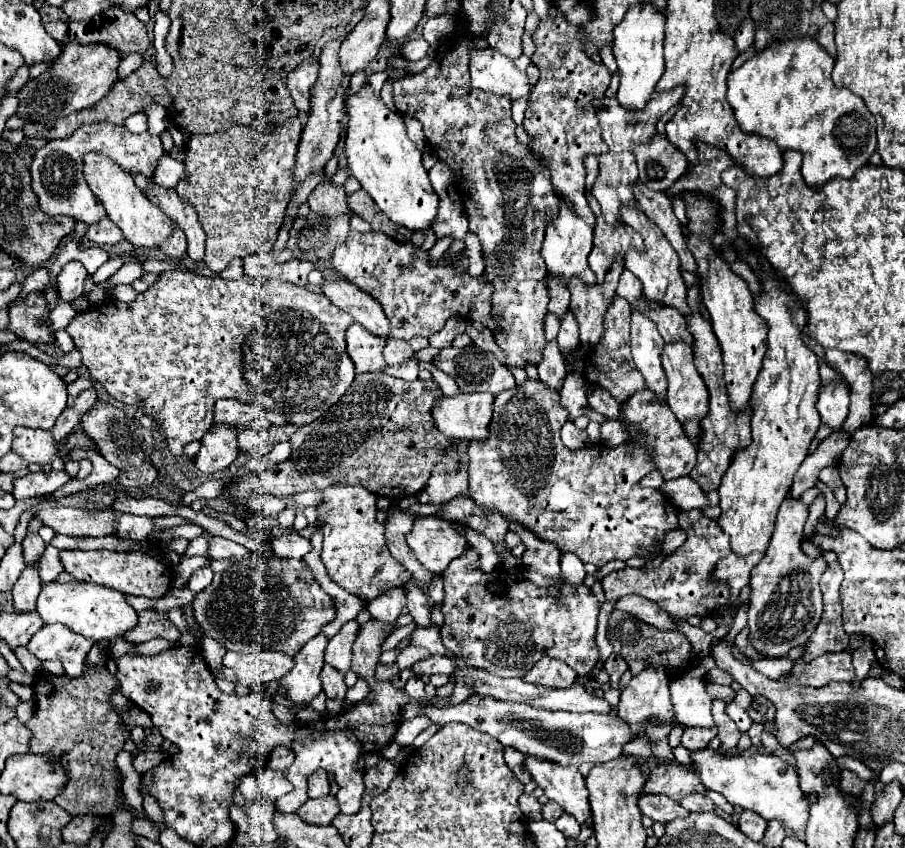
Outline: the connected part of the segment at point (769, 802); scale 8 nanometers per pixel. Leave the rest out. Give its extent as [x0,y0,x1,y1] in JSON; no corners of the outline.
[691,750,815,832]

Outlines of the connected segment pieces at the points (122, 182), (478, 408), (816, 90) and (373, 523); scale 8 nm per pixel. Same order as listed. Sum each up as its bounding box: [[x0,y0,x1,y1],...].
[[83,152,173,250],[433,392,493,440],[727,38,877,188],[317,486,411,600]]

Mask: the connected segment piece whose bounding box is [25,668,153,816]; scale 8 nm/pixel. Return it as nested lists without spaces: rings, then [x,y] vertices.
[[[85,668],[81,678],[55,676],[47,672],[37,674],[33,688],[37,710],[25,724],[33,732],[29,748],[35,754],[47,754],[59,760],[67,774],[67,784],[57,794],[55,804],[59,804],[71,816],[113,816],[113,812],[119,808],[119,798],[115,792],[115,756],[129,738],[131,728],[153,726],[149,714],[137,706],[133,706],[123,718],[115,714],[115,710],[109,706],[109,696],[117,686],[117,678],[111,676],[107,668]]]

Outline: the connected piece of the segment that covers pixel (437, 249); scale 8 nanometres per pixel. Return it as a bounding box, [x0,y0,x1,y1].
[429,238,451,264]

